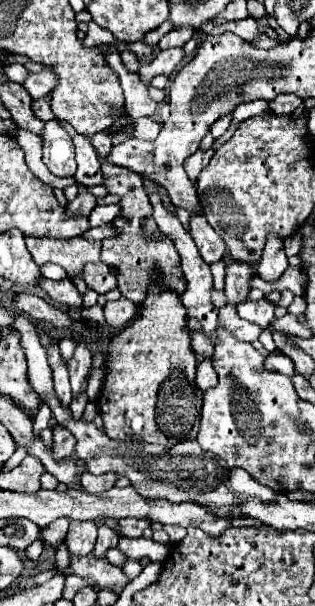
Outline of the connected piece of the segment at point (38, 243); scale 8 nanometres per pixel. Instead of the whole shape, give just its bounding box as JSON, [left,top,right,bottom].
[26,236,100,296]

